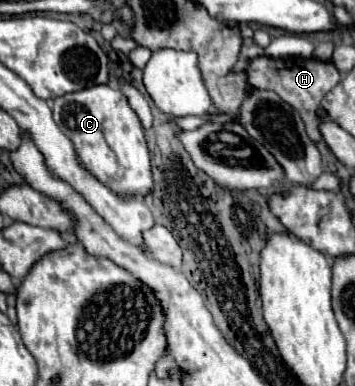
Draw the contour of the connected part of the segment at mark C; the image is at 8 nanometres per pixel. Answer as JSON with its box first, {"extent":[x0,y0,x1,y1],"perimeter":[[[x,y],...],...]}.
{"extent":[53,85,153,197],"perimeter":[[[95,85],[55,97],[53,119],[57,127],[71,139],[79,163],[111,191],[127,197],[145,197],[153,193],[153,175],[143,127],[119,89],[111,85]]]}

